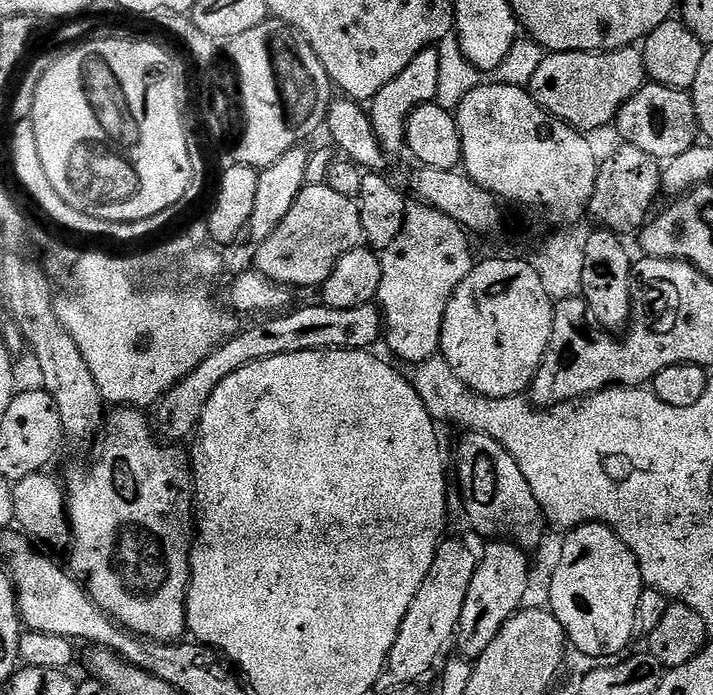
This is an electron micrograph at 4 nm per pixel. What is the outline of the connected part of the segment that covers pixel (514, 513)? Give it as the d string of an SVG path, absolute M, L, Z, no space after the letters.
M475 430L464 434L460 445L456 448L454 476L455 479L456 476L460 479L460 492L465 496L464 512L468 515L469 522L476 527L478 535L489 536L487 539L492 542L511 542L525 550L533 550L532 548L538 547L543 542L546 521L538 498L534 498L534 490L530 490L530 485L526 482L518 462L514 462L514 458L510 458L508 451L494 438L490 438L485 432Z

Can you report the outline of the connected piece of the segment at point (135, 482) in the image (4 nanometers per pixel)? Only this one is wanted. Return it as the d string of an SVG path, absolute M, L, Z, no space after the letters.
M120 406L115 409L116 412L107 417L106 420L106 431L102 436L102 443L99 445L100 453L96 456L96 461L93 462L92 468L88 468L85 472L72 472L68 476L68 482L66 481L66 497L67 497L67 516L68 522L71 525L71 541L70 541L70 551L72 550L72 568L73 573L79 574L82 577L83 583L86 585L86 591L91 600L96 602L96 605L101 608L103 612L107 612L117 624L123 626L123 628L128 629L130 632L135 632L138 636L146 636L149 640L163 640L165 642L176 642L181 639L180 635L185 635L186 625L188 623L188 582L190 579L190 553L192 550L192 542L194 539L194 481L192 479L192 462L187 451L184 452L183 447L177 446L172 442L161 442L158 439L157 433L154 431L153 425L150 423L143 411L137 410L135 408L129 408L127 406Z

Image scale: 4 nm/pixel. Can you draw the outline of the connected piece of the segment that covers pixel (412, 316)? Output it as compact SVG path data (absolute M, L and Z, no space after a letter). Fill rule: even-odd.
M419 202L409 203L406 210L406 218L402 226L402 234L398 234L398 238L394 238L394 242L390 242L388 248L383 249L380 256L380 265L382 266L382 286L378 286L378 294L376 300L378 307L384 317L384 330L382 333L383 343L388 343L388 348L400 360L405 360L408 366L415 366L426 362L431 356L437 355L440 351L440 339L442 338L442 322L446 318L446 306L450 302L450 298L454 294L454 290L458 290L458 286L471 274L474 267L474 259L472 260L472 248L468 245L470 239L469 233L461 228L458 222L454 222L454 218L446 218L446 214L442 214L438 210L434 210L429 204Z

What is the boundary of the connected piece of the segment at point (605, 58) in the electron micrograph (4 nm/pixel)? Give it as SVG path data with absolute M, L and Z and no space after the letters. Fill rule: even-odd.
M639 47L615 48L613 52L553 52L545 55L542 66L534 73L534 78L528 83L528 91L532 93L534 102L542 106L552 116L566 122L572 128L582 133L593 134L599 128L604 128L615 121L618 110L642 90L648 80L648 71L644 65L644 54Z

